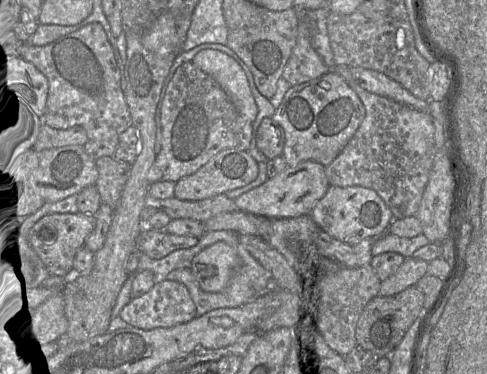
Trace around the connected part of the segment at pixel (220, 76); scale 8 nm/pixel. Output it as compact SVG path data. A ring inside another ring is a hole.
M206 49L198 52L192 62L222 87L242 116L251 123L255 120L257 105L246 74L236 60L219 50Z

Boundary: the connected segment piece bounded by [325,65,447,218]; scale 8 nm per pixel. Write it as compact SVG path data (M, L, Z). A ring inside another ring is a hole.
M335 65L329 68L331 72L342 76L356 92L365 107L366 114L351 140L339 155L325 166L327 180L331 186L363 186L373 189L390 208L394 218L415 216L428 182L434 156L443 148L447 150L444 122L441 123L427 111L418 111L389 98L368 92L354 82L354 75L351 73L350 67Z

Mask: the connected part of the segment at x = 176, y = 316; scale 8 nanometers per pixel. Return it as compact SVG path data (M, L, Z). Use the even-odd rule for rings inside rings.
M165 279L161 282L156 282L142 296L131 299L121 310L119 317L127 326L149 331L187 323L197 315L195 304L187 288L182 283Z

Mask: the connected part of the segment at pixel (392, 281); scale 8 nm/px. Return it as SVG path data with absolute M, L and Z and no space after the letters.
M413 257L405 258L398 270L381 282L379 296L394 296L411 286L416 286L417 282L427 275L428 263Z

